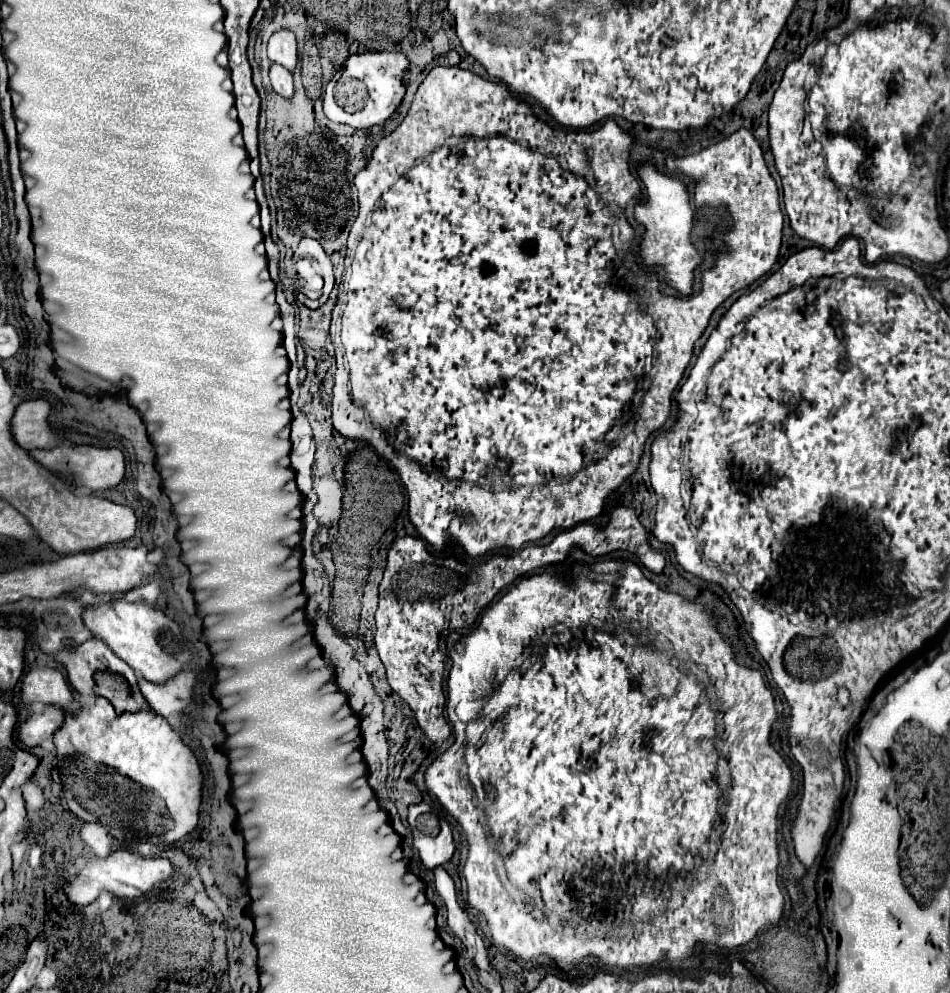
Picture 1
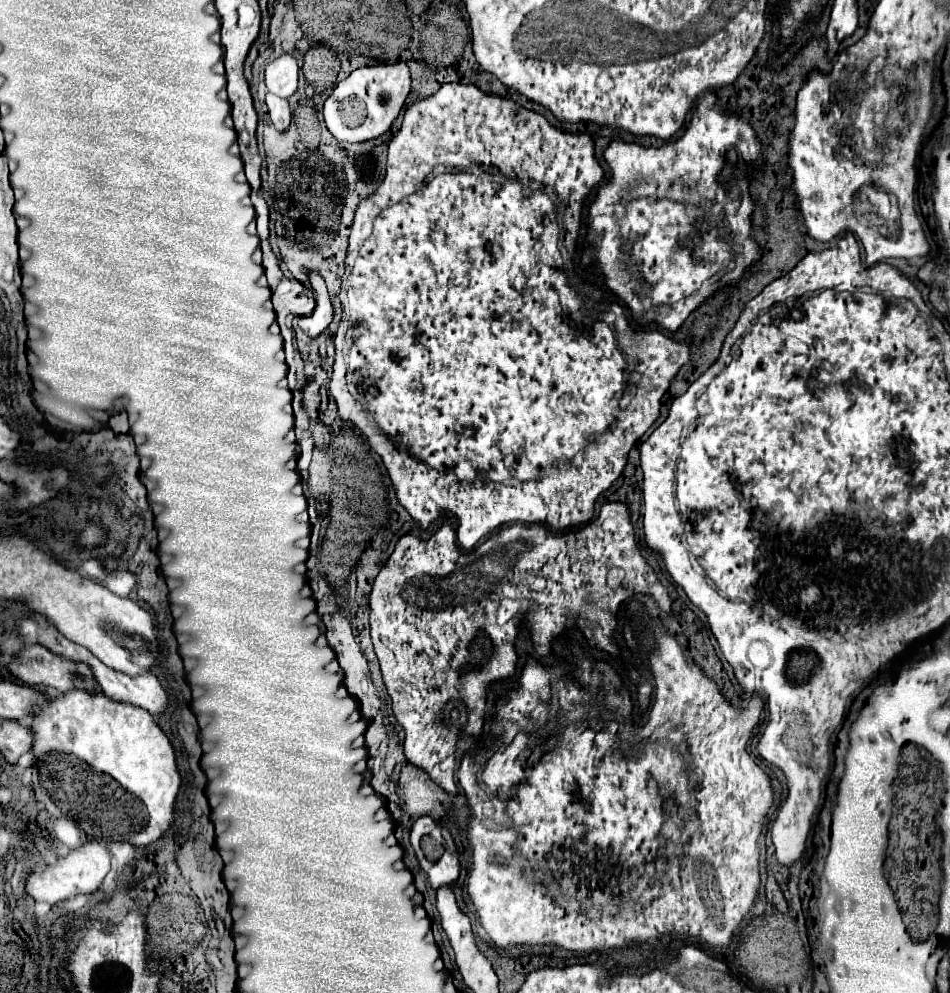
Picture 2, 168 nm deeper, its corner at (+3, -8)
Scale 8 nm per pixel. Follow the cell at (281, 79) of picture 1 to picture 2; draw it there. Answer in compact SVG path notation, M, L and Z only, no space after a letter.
M274 93L266 95L266 107L268 107L268 115L272 119L272 123L276 125L278 131L284 131L290 125L292 119L292 111L288 105L288 99L282 99Z

